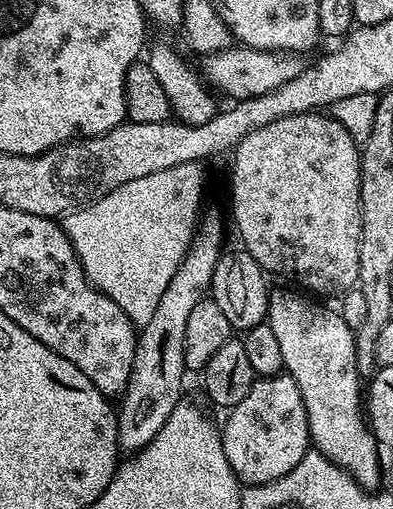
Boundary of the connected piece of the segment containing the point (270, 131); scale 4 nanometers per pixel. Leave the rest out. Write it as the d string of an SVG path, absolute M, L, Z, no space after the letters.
M325 112L292 114L280 118L273 124L267 124L243 136L231 157L233 222L241 237L240 245L261 265L266 275L278 274L279 277L294 282L289 284L313 296L340 296L346 290L354 289L359 276L361 239L361 152L359 142L352 138L351 132L341 120Z

